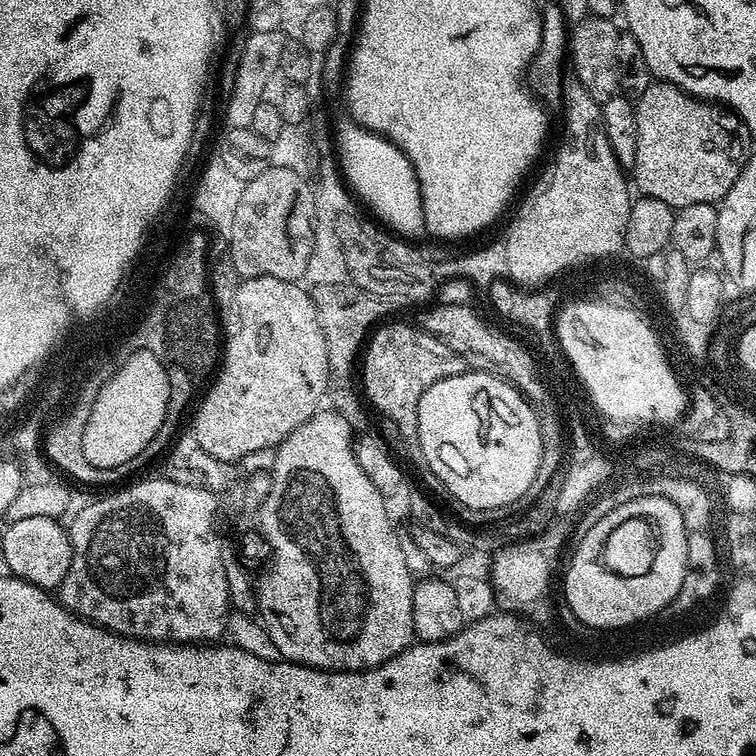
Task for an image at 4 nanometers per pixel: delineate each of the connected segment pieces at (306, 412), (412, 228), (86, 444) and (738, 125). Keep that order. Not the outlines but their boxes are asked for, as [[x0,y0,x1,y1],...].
[[190,276,324,462],[332,115,425,240],[82,350,170,468],[630,82,754,210]]

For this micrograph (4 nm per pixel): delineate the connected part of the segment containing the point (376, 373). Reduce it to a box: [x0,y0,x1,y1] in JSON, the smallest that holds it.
[362,322,470,438]

